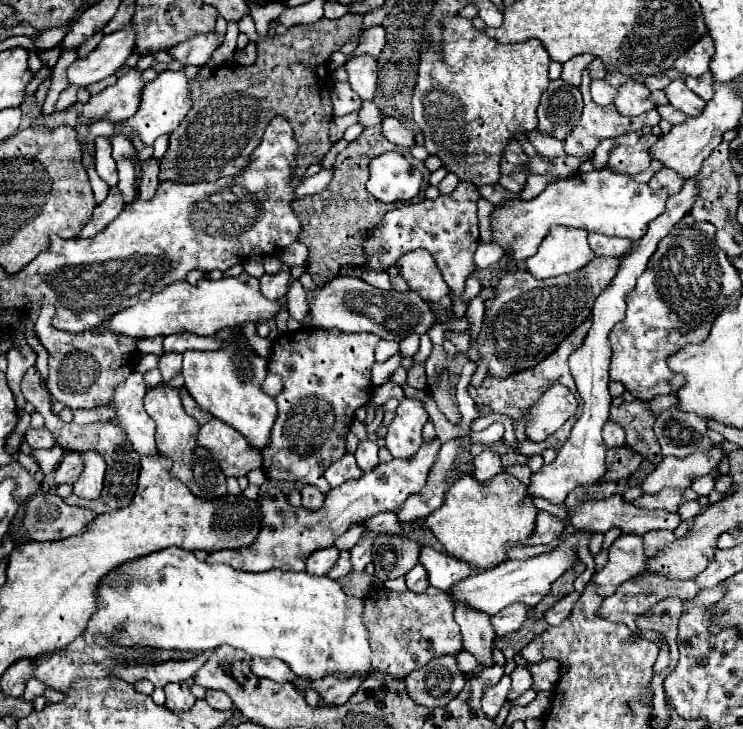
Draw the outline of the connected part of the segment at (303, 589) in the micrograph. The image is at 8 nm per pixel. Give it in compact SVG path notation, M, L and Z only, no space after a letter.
M170 547L170 549L162 549L156 553L150 553L146 557L138 557L136 561L126 561L122 565L118 565L116 569L112 569L106 577L102 577L102 581L98 583L98 607L96 613L90 617L88 621L88 629L86 629L86 643L88 645L120 645L120 647L152 647L152 649L180 649L180 651L206 651L206 649L216 649L218 645L226 643L234 649L242 649L246 651L250 657L276 657L282 659L284 663L290 665L290 669L298 675L298 677L308 677L308 679L322 679L326 675L354 675L354 673L364 673L370 671L370 645L368 645L368 633L362 625L362 609L364 609L364 599L356 599L356 597L348 597L342 587L326 577L314 577L304 573L294 573L294 571L266 571L266 573L246 573L246 571L238 571L232 569L230 565L224 563L206 563L206 561L198 561L194 557L194 553L184 551L180 547Z

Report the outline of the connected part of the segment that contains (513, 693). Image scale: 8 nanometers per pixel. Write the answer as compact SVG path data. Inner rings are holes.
M516 667L512 671L512 685L510 685L510 691L508 691L508 701L516 701L518 695L522 695L526 689L532 687L532 675L526 667Z

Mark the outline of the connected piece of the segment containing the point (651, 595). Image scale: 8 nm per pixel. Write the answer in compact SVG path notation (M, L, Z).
M644 575L640 579L632 579L632 581L626 581L622 587L618 587L618 591L610 597L606 597L602 601L602 605L598 607L598 617L602 619L608 619L608 621L614 621L614 623L624 623L628 625L632 631L636 629L636 617L640 613L644 613L648 607L656 605L660 599L666 599L666 597L680 597L682 601L688 601L692 597L696 597L698 593L698 585L694 579L686 579L686 581L668 581L666 577L662 575Z

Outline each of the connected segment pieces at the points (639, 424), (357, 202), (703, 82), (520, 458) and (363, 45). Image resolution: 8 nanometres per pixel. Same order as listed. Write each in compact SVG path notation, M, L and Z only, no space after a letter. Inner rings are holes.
M636 399L632 403L626 403L624 407L612 407L608 419L614 423L620 423L624 427L628 449L642 455L644 459L648 459L654 465L662 461L664 455L662 455L656 435L652 431L656 417L650 411L648 403Z
M378 127L364 129L356 141L348 143L348 147L342 151L342 155L338 153L330 185L322 193L292 201L292 209L296 211L296 215L302 223L298 241L304 243L310 251L308 273L312 275L316 285L322 285L322 283L330 281L332 277L336 277L338 269L342 265L362 267L368 257L362 247L364 233L376 229L378 223L382 221L382 217L388 211L396 209L394 203L382 203L376 197L370 197L370 193L366 191L366 181L360 181L360 179L368 177L368 163L374 157L380 157L382 153L388 153L388 151L404 151L404 149L400 149L398 145L390 145L390 141L386 141L378 133Z
M706 73L702 77L686 77L686 85L688 89L692 89L696 95L700 95L704 101L710 101L712 95L714 95L714 89L712 89L712 75Z
M518 451L509 452L501 456L501 464L506 469L509 466L524 463L526 465L528 457L522 455Z
M370 27L362 33L360 37L360 45L354 49L352 55L348 55L348 59L352 57L358 57L358 55L370 55L374 59L378 59L382 47L384 47L384 37L386 37L386 31L382 27Z

